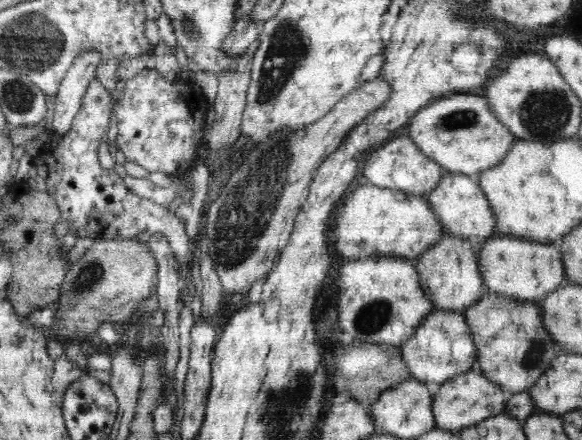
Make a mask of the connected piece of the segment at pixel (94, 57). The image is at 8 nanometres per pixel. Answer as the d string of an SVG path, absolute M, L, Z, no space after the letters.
M96 49L83 51L75 57L75 63L65 73L58 93L54 96L51 132L62 136L71 129L75 117L80 116L83 97L88 91L89 83L96 79L95 68L100 63L100 55Z

